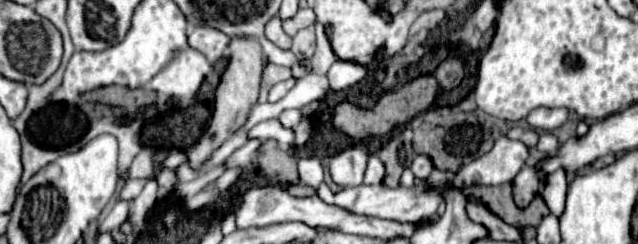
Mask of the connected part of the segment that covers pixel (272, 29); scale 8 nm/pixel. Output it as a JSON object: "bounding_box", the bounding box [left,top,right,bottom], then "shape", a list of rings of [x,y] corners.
{"bounding_box":[265,16,292,48],"shape":[[[274,16],[265,27],[265,35],[268,40],[272,41],[280,48],[291,48],[292,40],[282,29],[282,20],[280,16]]]}

